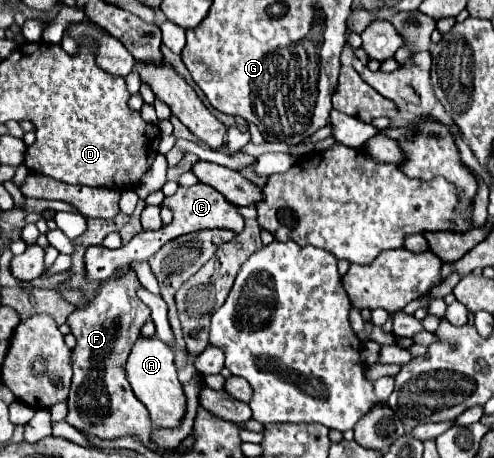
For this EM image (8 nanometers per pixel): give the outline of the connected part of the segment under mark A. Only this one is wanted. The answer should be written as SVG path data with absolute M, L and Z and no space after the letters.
M156 336L152 338L138 338L132 346L130 358L126 362L128 382L136 394L136 398L148 408L150 420L156 428L178 428L186 414L186 394L182 390L182 384L176 376L174 366L174 352L160 342Z

